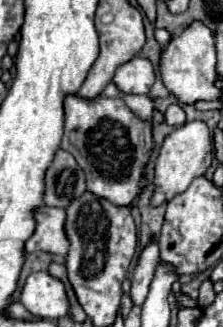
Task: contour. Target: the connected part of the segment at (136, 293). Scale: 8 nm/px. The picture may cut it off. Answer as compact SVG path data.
M151 242L139 256L139 262L137 262L137 268L135 268L135 274L133 274L133 286L131 286L131 292L129 292L135 306L141 306L147 292L149 292L149 284L153 280L157 258L159 258L157 242Z

